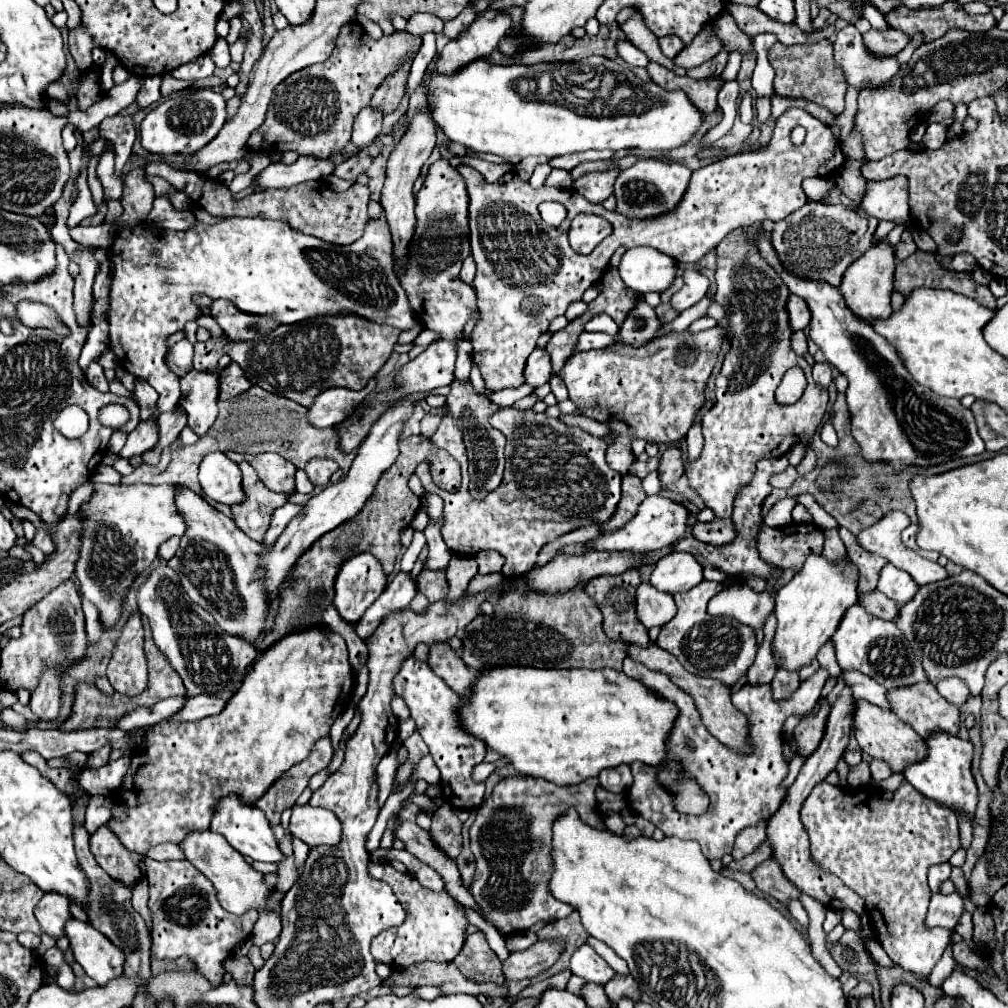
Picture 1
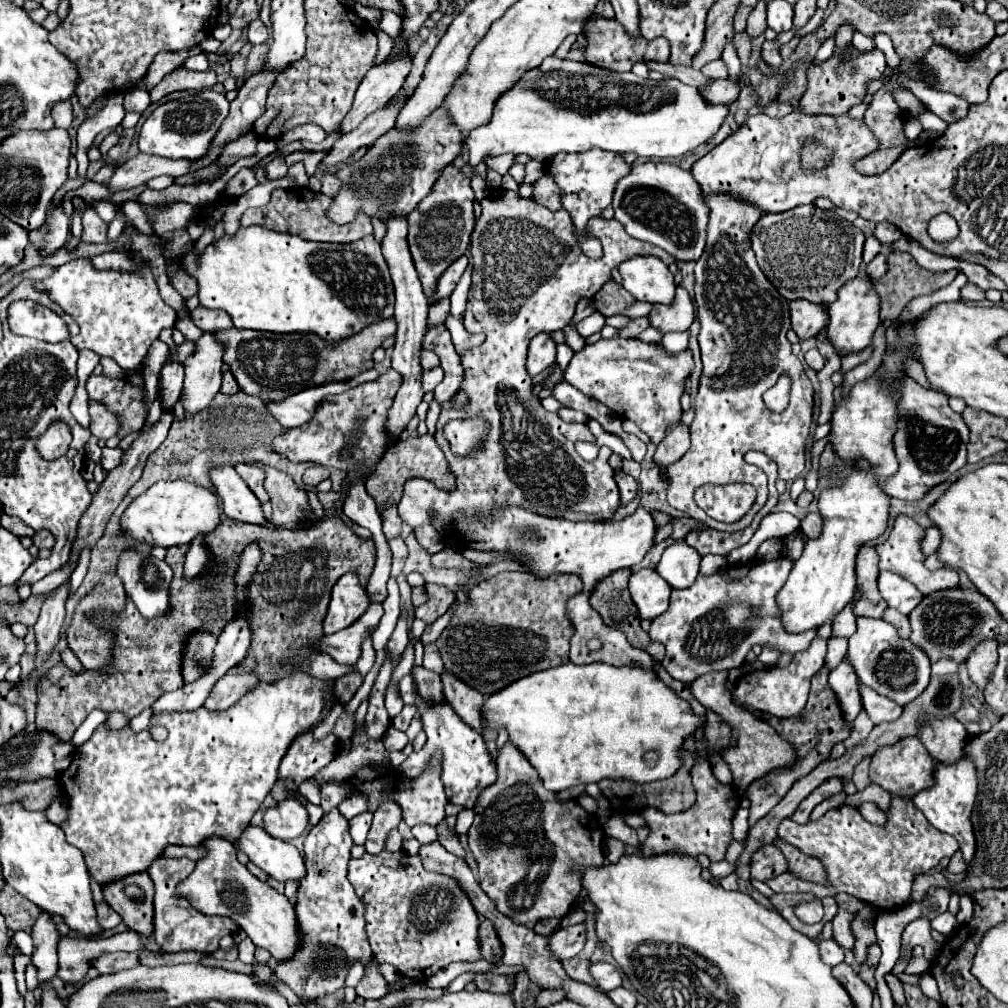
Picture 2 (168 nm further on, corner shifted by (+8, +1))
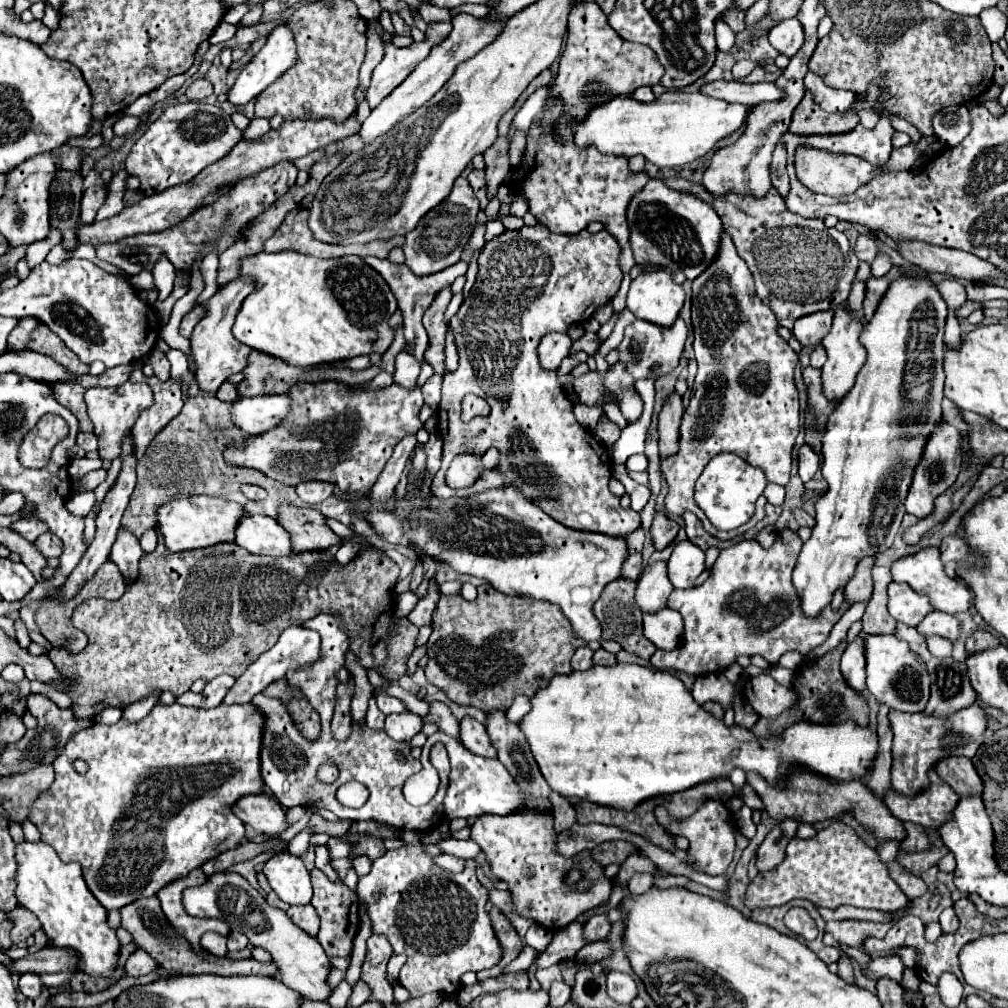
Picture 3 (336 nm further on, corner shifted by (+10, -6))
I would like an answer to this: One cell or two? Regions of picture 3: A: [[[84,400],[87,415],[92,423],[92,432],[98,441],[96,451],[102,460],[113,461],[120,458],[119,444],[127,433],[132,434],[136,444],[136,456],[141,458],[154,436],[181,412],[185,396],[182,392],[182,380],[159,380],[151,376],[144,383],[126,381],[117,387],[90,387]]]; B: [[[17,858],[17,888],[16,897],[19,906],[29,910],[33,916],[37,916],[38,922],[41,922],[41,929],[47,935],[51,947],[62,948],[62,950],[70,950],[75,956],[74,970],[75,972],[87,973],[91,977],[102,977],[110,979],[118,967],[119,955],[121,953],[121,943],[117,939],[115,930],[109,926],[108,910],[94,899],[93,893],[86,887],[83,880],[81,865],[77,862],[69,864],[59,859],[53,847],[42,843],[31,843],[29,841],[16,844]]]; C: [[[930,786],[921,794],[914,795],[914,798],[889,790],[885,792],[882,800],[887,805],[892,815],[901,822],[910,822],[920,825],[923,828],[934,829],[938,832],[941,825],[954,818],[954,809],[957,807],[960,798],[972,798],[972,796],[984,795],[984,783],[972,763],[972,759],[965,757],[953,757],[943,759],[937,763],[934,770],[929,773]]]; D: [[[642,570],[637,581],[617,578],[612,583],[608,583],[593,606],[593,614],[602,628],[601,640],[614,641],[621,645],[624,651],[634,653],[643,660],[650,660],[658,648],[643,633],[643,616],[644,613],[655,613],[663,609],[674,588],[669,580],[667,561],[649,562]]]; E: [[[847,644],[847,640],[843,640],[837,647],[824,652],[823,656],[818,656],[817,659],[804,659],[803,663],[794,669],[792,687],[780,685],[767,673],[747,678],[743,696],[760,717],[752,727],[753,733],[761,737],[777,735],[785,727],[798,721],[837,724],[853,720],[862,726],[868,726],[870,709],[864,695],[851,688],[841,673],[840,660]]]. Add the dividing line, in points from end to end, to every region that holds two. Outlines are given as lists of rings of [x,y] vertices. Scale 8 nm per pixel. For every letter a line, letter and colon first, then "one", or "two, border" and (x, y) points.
A: two, border (146, 381), (152, 392), (152, 403), (137, 416), (130, 429), (131, 432)
B: one
C: two, border (934, 769), (947, 783), (960, 797)
D: two, border (636, 581), (636, 604), (644, 612)
E: two, border (791, 687), (796, 695), (795, 701), (791, 706), (775, 716), (760, 717)

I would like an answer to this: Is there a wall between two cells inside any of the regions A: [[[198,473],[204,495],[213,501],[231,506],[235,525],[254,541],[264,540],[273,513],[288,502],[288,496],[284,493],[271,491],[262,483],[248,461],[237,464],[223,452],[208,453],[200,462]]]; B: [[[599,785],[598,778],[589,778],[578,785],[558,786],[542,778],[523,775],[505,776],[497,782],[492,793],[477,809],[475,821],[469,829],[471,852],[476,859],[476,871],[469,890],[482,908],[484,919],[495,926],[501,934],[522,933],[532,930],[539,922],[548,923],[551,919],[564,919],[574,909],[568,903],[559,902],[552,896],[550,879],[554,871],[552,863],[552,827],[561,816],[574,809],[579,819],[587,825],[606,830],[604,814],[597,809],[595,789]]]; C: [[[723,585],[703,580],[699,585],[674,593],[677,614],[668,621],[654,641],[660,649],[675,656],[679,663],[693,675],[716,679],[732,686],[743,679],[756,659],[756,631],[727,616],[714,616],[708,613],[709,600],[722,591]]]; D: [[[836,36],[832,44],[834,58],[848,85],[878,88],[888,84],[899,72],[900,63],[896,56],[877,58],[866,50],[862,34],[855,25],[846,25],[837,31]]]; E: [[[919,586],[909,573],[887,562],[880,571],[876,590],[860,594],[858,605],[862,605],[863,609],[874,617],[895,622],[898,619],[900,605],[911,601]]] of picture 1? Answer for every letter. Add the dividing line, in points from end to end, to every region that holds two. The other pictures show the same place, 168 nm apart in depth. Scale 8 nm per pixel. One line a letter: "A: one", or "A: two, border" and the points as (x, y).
A: two, border (239, 464), (241, 487), (245, 499), (238, 506), (232, 507)
B: one
C: one
D: one
E: two, border (876, 590), (878, 589), (900, 604)

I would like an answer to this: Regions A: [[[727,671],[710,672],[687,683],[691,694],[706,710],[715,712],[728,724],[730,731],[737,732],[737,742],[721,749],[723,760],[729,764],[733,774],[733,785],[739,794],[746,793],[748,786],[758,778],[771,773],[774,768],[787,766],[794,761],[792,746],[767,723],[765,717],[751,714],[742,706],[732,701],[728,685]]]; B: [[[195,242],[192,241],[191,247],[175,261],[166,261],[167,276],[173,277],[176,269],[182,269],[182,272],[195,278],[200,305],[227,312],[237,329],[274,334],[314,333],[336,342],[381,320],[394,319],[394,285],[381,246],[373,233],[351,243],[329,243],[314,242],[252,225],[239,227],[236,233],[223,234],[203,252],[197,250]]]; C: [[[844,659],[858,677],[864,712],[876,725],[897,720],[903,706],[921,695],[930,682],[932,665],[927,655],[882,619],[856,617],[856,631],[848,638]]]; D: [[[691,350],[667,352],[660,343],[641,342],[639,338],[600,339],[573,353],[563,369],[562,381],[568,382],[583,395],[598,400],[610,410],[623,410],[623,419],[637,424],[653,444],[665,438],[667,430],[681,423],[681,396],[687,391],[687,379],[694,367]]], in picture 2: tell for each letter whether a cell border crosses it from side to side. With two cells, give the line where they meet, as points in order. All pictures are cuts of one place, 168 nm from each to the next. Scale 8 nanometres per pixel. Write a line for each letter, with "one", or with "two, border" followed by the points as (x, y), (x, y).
A: one
B: one
C: two, border (860, 683), (864, 683), (880, 695), (885, 695), (902, 707)
D: one

